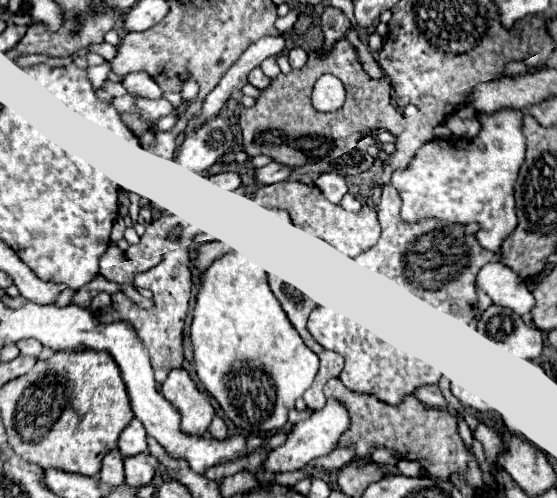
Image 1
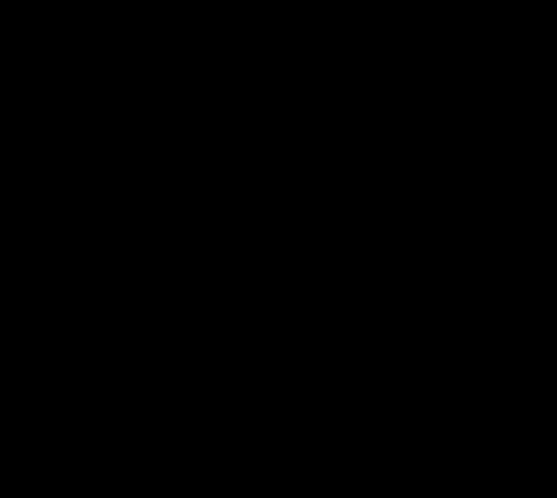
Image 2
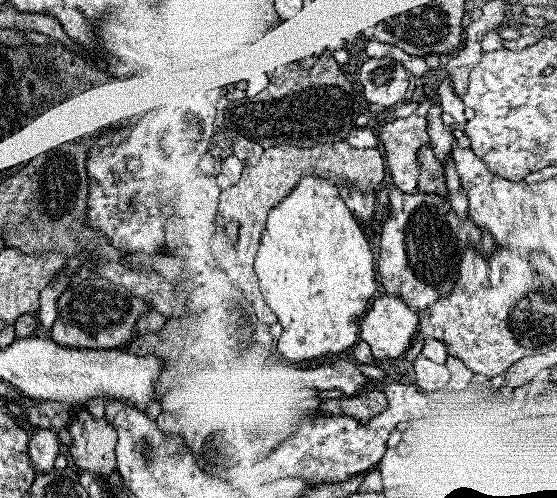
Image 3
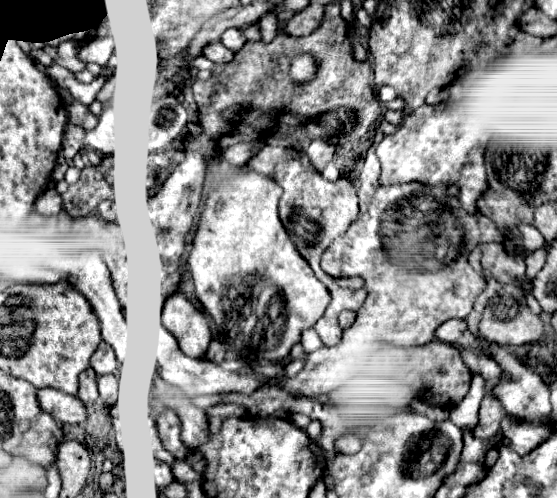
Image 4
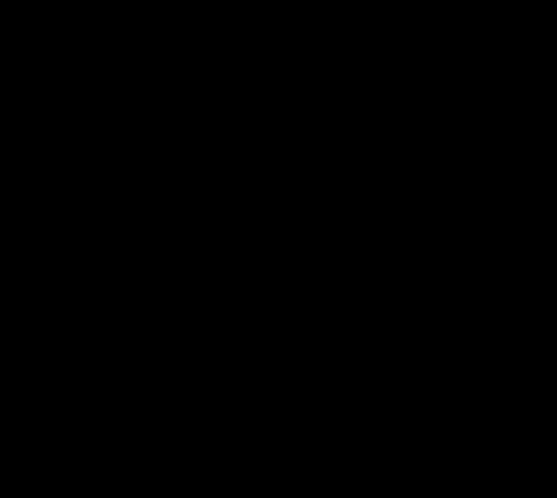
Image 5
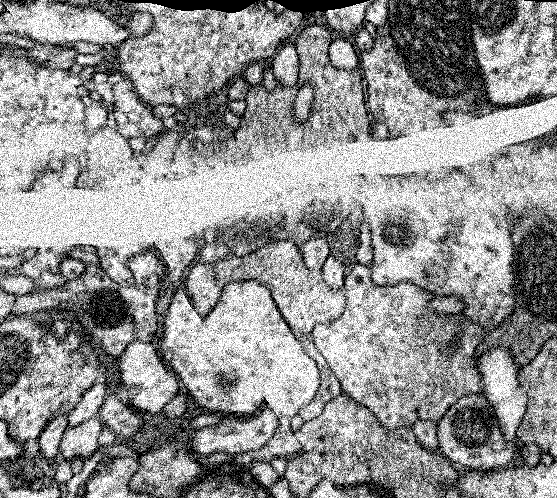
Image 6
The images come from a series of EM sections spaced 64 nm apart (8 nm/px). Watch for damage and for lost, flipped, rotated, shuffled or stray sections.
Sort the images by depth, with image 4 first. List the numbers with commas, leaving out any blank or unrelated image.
4, 1, 6, 3

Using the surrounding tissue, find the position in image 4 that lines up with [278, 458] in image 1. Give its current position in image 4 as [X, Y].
[278, 390]

